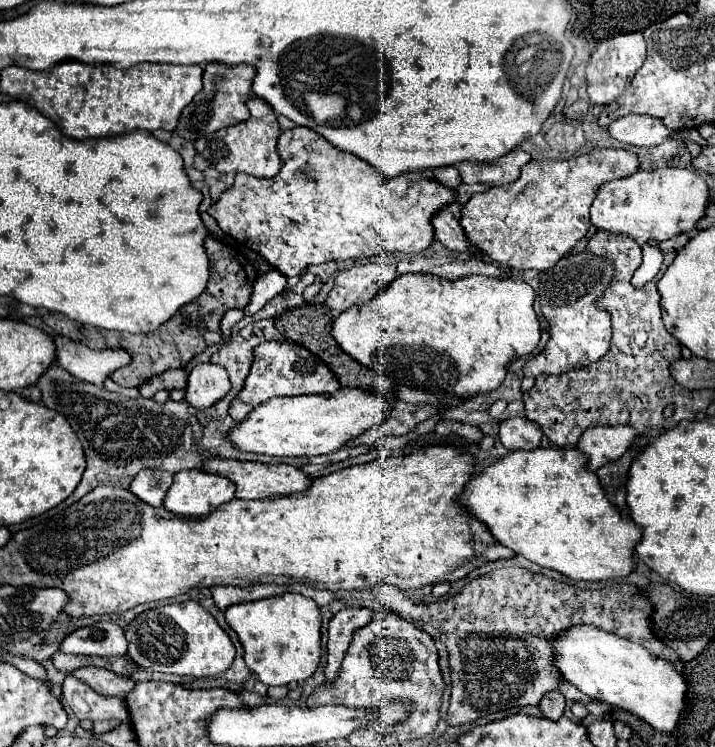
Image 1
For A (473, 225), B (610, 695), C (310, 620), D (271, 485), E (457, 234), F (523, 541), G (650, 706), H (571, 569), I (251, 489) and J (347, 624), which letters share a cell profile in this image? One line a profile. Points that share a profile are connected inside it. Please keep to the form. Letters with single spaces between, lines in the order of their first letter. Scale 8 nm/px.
A
B G
C
D I
E
F H
J

